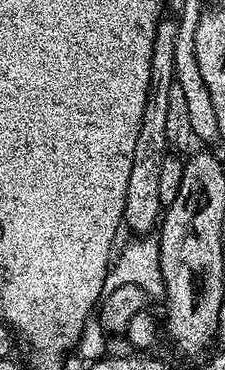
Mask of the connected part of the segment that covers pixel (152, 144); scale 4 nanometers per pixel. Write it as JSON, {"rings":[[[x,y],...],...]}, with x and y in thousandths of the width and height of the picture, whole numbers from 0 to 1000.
{"rings":[[[751,46],[716,49],[711,65],[702,68],[702,78],[684,89],[684,143],[667,143],[667,241],[649,251],[649,295],[631,295],[631,338],[613,349],[613,381],[596,381],[596,435],[578,443],[578,489],[560,500],[560,554],[551,557],[551,589],[542,595],[547,611],[556,616],[569,614],[600,630],[609,638],[640,641],[653,638],[662,630],[653,624],[689,627],[698,622],[702,605],[720,589],[720,551],[711,535],[702,532],[702,497],[707,481],[702,476],[720,459],[720,435],[729,432],[729,422],[751,416],[756,400],[747,384],[738,381],[738,303],[756,297],[756,241],[773,232],[782,222],[778,208],[778,181],[773,181],[773,127],[778,114],[791,97],[791,62],[778,49],[747,51]]]}

